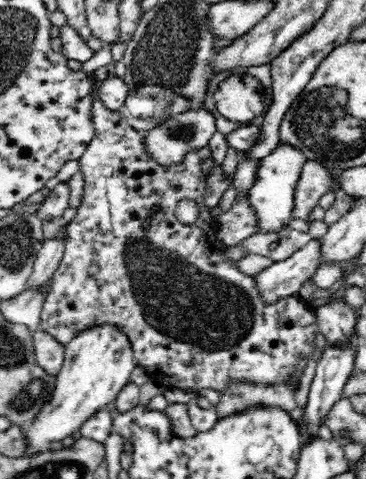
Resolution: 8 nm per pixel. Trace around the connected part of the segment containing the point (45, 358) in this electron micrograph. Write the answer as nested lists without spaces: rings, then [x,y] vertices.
[[[43,330],[32,332],[32,342],[38,366],[49,375],[57,375],[64,364],[65,345]]]

